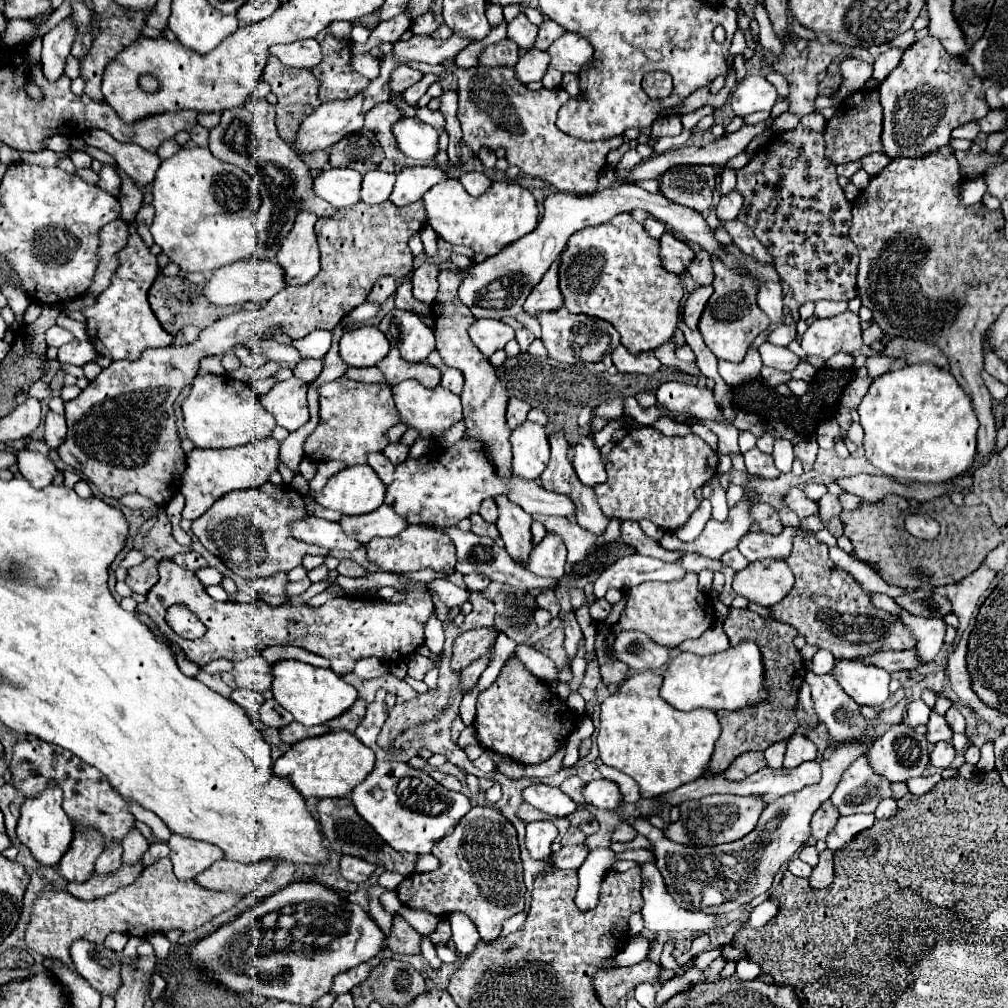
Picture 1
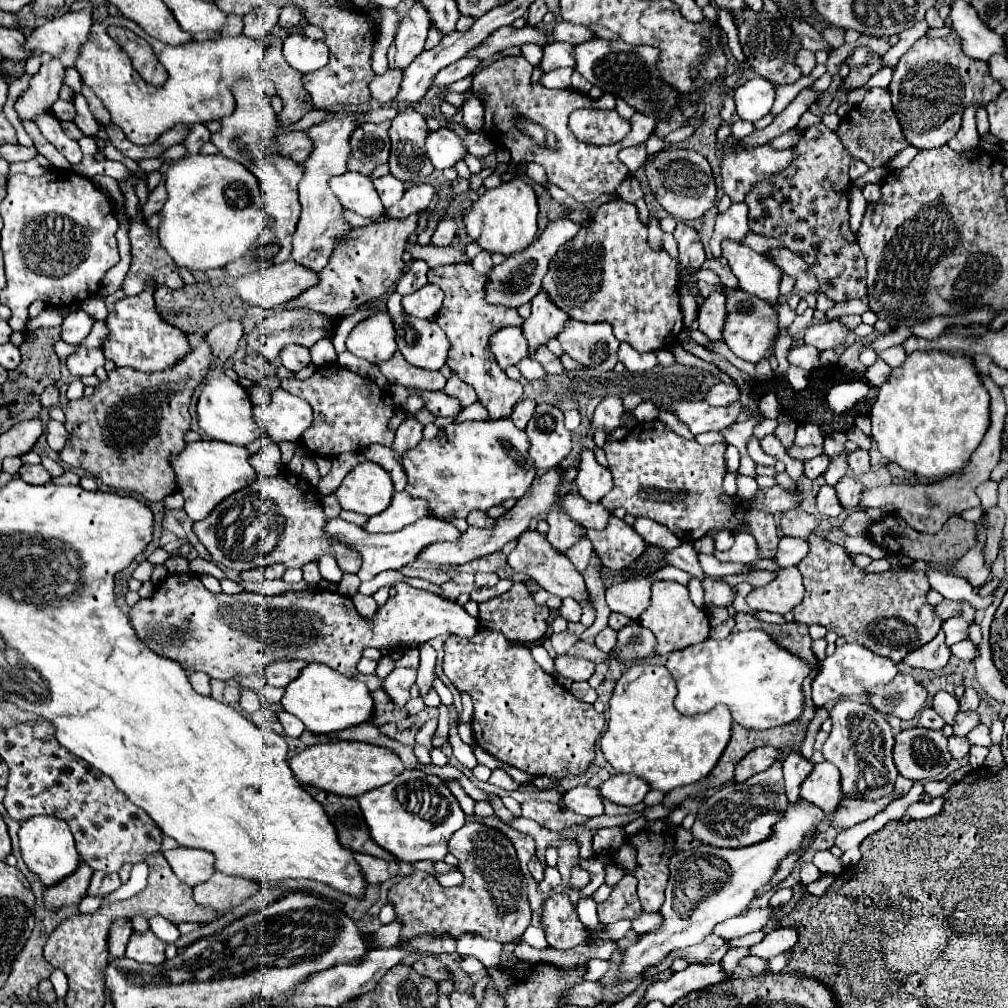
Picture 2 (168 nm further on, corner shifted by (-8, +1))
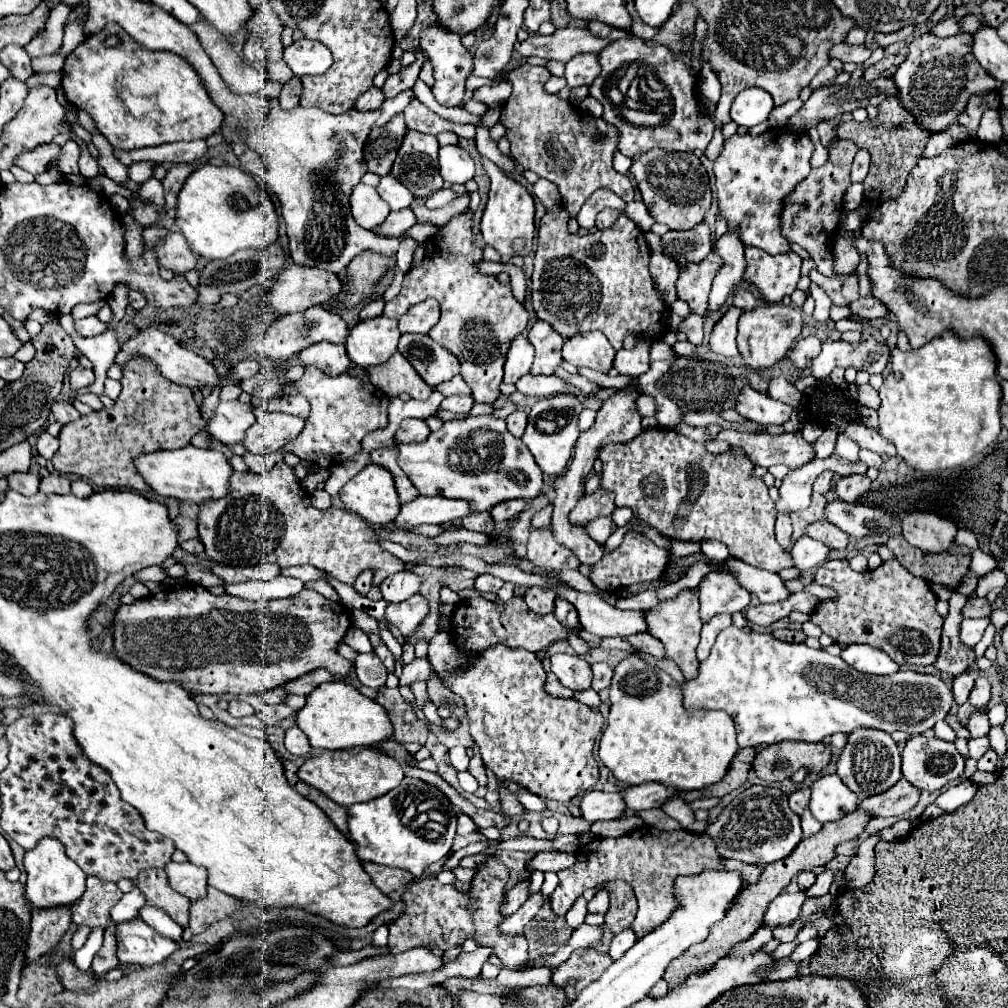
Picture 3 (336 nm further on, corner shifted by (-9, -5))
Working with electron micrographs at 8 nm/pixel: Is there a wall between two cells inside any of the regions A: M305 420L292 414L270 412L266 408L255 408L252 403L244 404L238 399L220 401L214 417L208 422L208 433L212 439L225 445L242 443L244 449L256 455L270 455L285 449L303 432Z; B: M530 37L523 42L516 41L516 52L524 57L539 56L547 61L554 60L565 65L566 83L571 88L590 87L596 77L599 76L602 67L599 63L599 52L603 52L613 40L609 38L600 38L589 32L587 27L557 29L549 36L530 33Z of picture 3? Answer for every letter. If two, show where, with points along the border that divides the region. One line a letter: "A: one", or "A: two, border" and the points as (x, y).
A: two, border (255, 408), (253, 410), (254, 421), (245, 430), (241, 442)
B: two, border (598, 54), (594, 52), (576, 54), (564, 64)

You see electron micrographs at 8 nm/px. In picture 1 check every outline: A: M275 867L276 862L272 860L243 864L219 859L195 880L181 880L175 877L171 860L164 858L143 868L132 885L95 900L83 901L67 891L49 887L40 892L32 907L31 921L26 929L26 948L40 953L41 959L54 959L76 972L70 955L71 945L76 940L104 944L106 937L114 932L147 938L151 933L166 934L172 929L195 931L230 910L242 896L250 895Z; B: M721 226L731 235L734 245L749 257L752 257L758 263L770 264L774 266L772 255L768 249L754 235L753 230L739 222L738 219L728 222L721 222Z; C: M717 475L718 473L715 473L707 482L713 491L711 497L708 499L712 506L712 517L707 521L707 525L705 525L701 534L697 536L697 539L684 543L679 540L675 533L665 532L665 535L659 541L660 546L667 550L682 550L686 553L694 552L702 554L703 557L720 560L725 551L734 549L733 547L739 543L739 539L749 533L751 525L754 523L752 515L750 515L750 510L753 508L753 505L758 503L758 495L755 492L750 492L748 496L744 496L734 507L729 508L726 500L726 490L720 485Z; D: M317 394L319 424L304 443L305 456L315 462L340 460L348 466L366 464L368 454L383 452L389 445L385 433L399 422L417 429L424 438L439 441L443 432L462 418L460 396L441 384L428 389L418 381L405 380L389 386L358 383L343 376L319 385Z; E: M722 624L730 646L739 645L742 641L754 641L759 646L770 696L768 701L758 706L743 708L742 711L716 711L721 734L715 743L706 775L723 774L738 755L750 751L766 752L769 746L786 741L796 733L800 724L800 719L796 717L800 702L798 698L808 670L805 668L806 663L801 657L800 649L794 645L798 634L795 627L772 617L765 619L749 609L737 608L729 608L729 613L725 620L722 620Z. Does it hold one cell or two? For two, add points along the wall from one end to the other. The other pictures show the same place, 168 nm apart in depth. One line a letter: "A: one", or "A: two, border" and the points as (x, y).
A: two, border (193, 880), (207, 889), (229, 891), (242, 895)
B: one
C: two, border (730, 508), (727, 513), (728, 516), (722, 522), (711, 518)
D: two, border (392, 386), (390, 388), (392, 399), (400, 421)
E: one

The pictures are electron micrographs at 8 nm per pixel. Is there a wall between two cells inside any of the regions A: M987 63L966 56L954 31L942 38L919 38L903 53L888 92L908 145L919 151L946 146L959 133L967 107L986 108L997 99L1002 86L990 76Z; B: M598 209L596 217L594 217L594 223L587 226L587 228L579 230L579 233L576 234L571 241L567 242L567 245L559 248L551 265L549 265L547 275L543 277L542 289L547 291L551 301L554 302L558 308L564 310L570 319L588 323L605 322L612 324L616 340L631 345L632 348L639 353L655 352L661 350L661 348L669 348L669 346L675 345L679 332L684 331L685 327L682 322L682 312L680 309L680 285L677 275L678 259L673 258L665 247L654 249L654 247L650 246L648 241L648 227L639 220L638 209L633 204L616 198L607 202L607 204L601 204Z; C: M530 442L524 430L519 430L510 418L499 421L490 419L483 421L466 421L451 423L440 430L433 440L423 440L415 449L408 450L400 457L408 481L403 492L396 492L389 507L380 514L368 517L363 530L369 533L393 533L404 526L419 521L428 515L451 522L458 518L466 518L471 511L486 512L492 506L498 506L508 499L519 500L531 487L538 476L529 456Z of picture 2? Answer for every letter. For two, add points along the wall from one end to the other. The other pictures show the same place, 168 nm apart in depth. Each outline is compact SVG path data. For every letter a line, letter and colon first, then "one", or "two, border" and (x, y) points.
A: one
B: one
C: two, border (404, 491), (413, 497), (419, 497), (424, 500), (428, 514)

